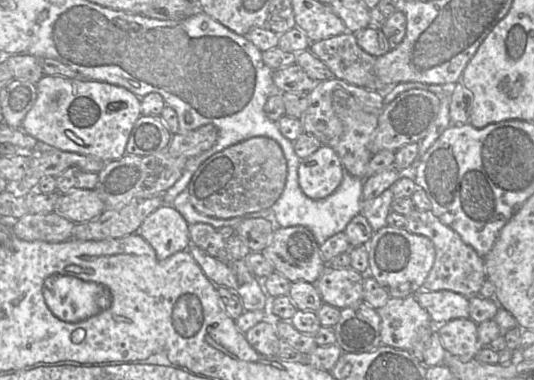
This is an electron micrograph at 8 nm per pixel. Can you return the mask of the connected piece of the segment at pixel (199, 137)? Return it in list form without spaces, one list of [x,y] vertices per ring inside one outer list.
[[[208,124],[187,134],[174,134],[167,151],[174,157],[192,158],[209,150],[218,139],[218,129]]]

